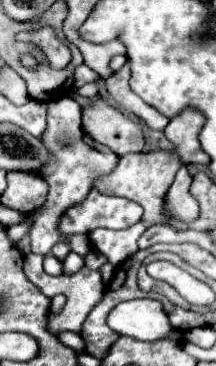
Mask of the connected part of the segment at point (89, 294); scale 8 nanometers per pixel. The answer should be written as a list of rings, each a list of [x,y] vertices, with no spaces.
[[[28,254],[25,257],[23,270],[27,278],[38,289],[48,296],[48,298],[54,298],[56,294],[64,294],[66,296],[66,304],[62,306],[62,310],[58,314],[50,312],[46,314],[46,328],[48,332],[52,332],[54,336],[58,336],[60,332],[82,332],[82,324],[88,316],[88,312],[96,306],[96,302],[100,302],[100,298],[103,298],[105,285],[102,282],[101,274],[99,271],[88,270],[86,266],[82,270],[78,270],[76,274],[62,274],[62,276],[48,276],[48,274],[42,268],[42,260],[44,256],[36,256],[36,254]]]

